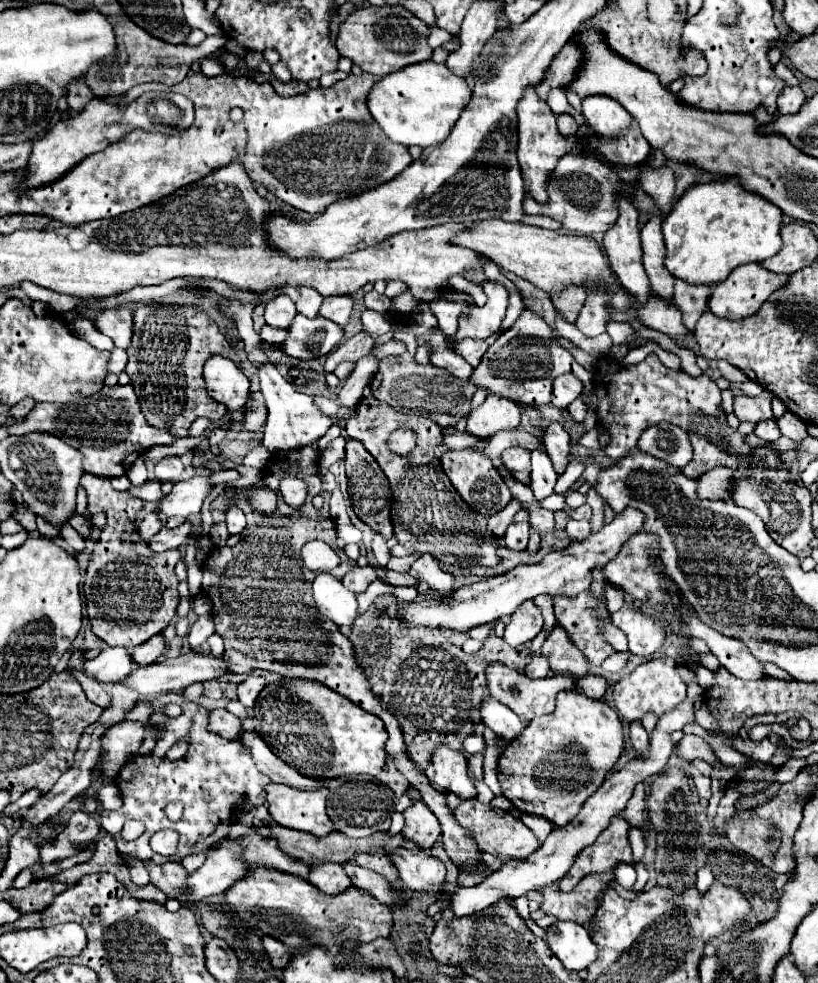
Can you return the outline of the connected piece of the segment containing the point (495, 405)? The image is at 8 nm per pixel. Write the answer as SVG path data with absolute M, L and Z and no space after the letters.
M489 395L483 405L473 409L467 417L467 431L475 437L489 437L503 429L517 429L521 421L521 407L511 399Z

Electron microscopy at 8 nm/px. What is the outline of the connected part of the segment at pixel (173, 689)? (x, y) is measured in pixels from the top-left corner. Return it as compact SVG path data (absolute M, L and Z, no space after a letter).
M185 653L179 655L175 659L165 659L161 663L153 663L147 667L135 667L131 671L131 675L125 679L127 687L135 689L143 699L153 699L161 693L181 693L185 687L193 685L193 683L203 683L203 681L211 681L211 679L219 679L221 675L229 673L227 663L223 661L223 657L213 657L207 653Z

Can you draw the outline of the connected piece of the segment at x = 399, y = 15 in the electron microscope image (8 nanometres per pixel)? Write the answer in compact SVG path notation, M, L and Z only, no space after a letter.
M369 5L355 7L349 13L349 17L339 27L335 47L339 49L341 57L349 57L363 71L373 73L377 79L381 79L393 71L399 71L401 67L431 59L433 49L427 43L427 35L429 27L415 15L407 13L403 7L387 5L375 9L373 5Z

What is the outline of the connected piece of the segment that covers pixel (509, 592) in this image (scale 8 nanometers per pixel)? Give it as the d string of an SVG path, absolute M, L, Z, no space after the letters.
M627 507L623 513L615 515L613 523L603 525L597 533L591 533L585 541L573 541L567 549L545 555L545 559L537 565L517 565L505 575L481 579L473 585L461 585L449 595L449 599L425 597L421 601L405 603L397 607L397 619L403 621L407 627L429 627L429 629L441 627L441 629L453 629L453 631L467 631L471 627L491 623L499 617L513 615L513 611L525 599L533 599L541 593L577 595L591 585L593 569L603 569L605 563L617 557L621 545L629 539L629 535L641 529L643 519L645 515L641 511Z

